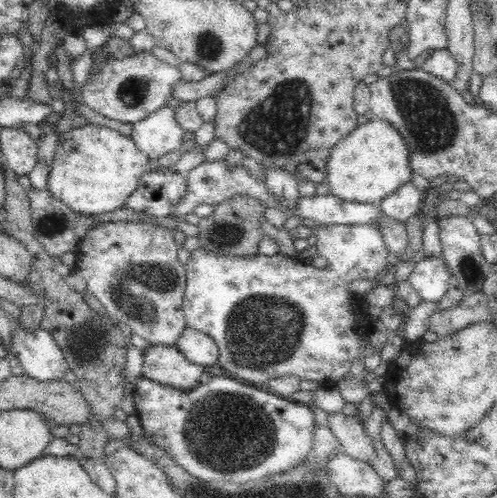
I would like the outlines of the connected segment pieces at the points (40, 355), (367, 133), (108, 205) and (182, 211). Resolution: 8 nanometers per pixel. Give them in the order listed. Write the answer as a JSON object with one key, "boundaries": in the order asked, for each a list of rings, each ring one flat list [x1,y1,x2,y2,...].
{"boundaries":[[[6,314,10,319,11,350,20,361,28,377,40,382,61,380,71,371,61,349,56,345,51,332,38,328,28,332,20,320]],[[374,117,357,126,330,151,325,182,342,200,377,204,410,181,412,174,402,135,387,120]],[[88,123,60,134,48,176,48,191,83,215,112,212,126,207,128,197,138,188,142,175,150,171,150,159,137,149,131,136]],[[216,159,214,162,204,161,186,173,186,194,174,204,174,208,170,210,170,216,184,216,192,213,194,208,200,206,200,204,220,204,228,198,234,198,236,194,253,196,253,198,263,202,270,208,278,206,276,197,270,193,265,181,256,179,243,165,236,165,230,171,230,167,226,165,224,159]]]}

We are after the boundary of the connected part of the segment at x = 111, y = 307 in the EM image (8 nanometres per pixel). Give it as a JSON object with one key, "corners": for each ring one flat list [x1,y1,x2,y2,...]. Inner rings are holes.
{"corners":[[144,220,102,222,90,228,73,250,75,265,64,279,76,292,89,292,102,303,110,318,120,321,132,330,132,334,142,337,150,345,176,346,178,338,187,328,183,312,187,272,176,257,178,248,174,231,166,227]]}

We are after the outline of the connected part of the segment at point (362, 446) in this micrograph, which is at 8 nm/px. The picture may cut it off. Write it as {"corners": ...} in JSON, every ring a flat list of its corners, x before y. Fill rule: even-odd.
{"corners":[[343,411,328,413,328,426,336,441,340,443,340,451,343,454,367,463,377,457,373,441,364,432,364,424,354,417,346,416]]}

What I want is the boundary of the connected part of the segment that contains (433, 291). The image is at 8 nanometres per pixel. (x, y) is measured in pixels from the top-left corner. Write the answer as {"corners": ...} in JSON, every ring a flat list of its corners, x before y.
{"corners":[[427,256,424,260,417,262,408,280,424,302,440,301,453,284,443,257]]}

